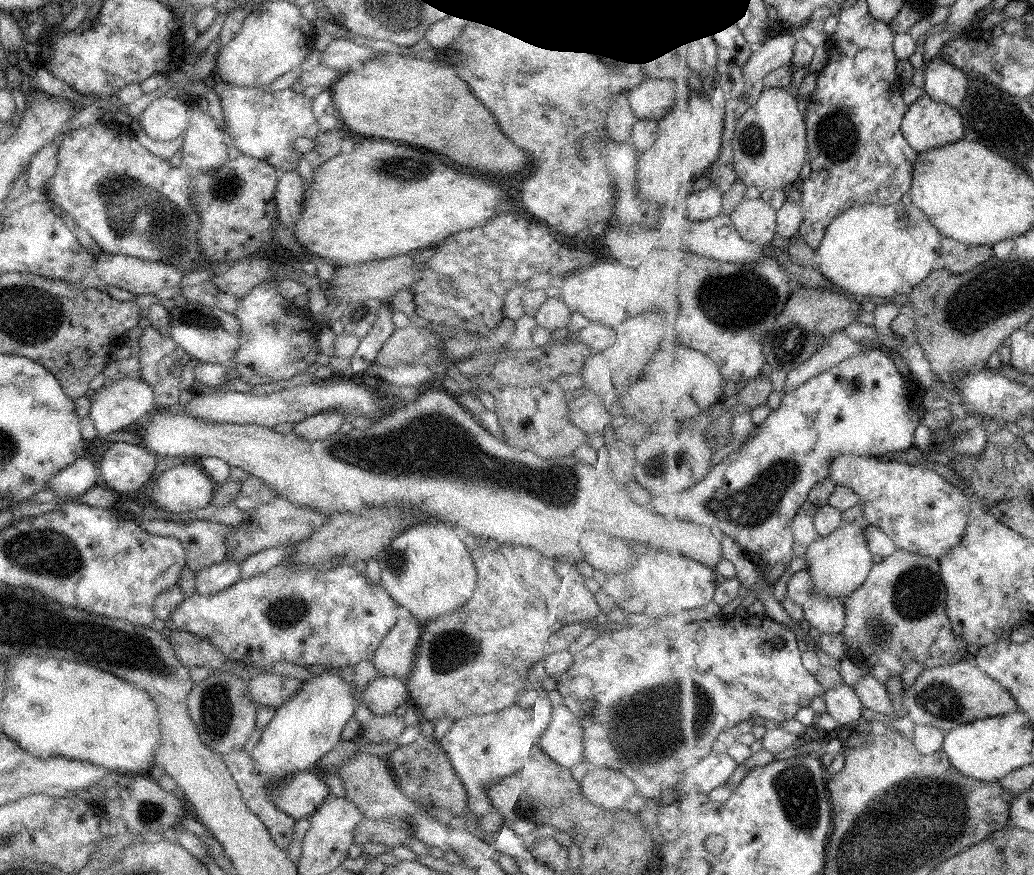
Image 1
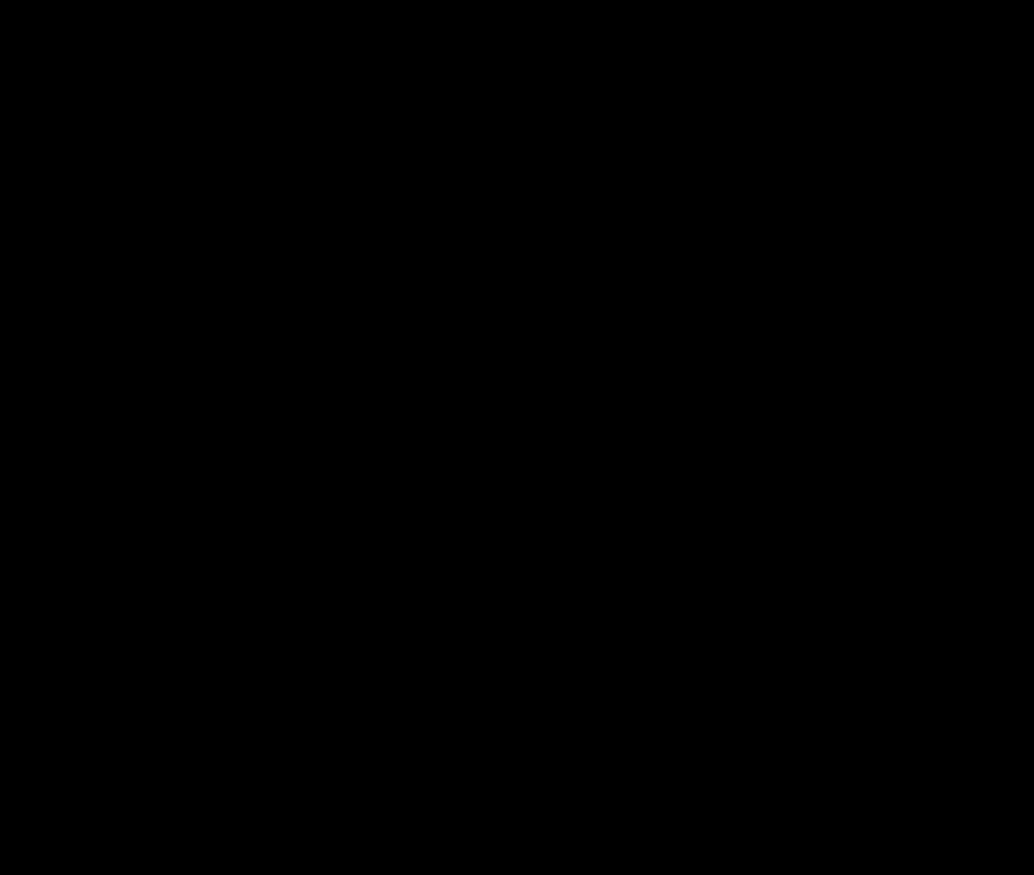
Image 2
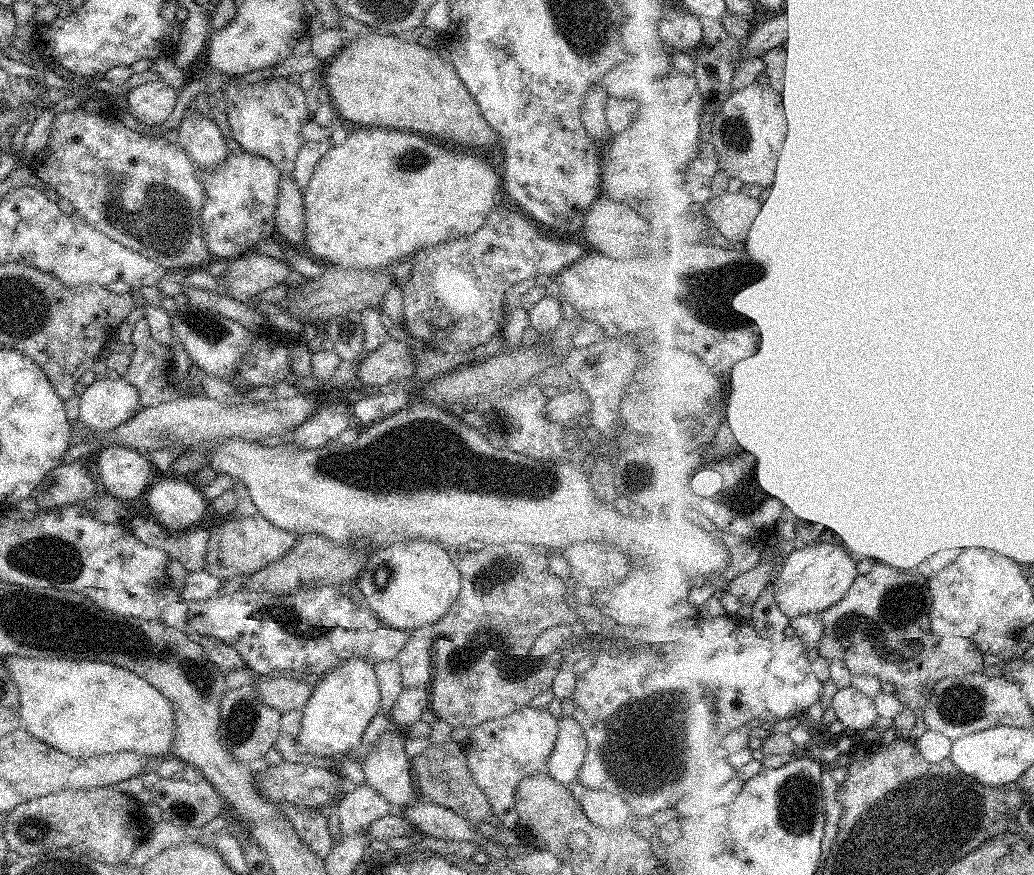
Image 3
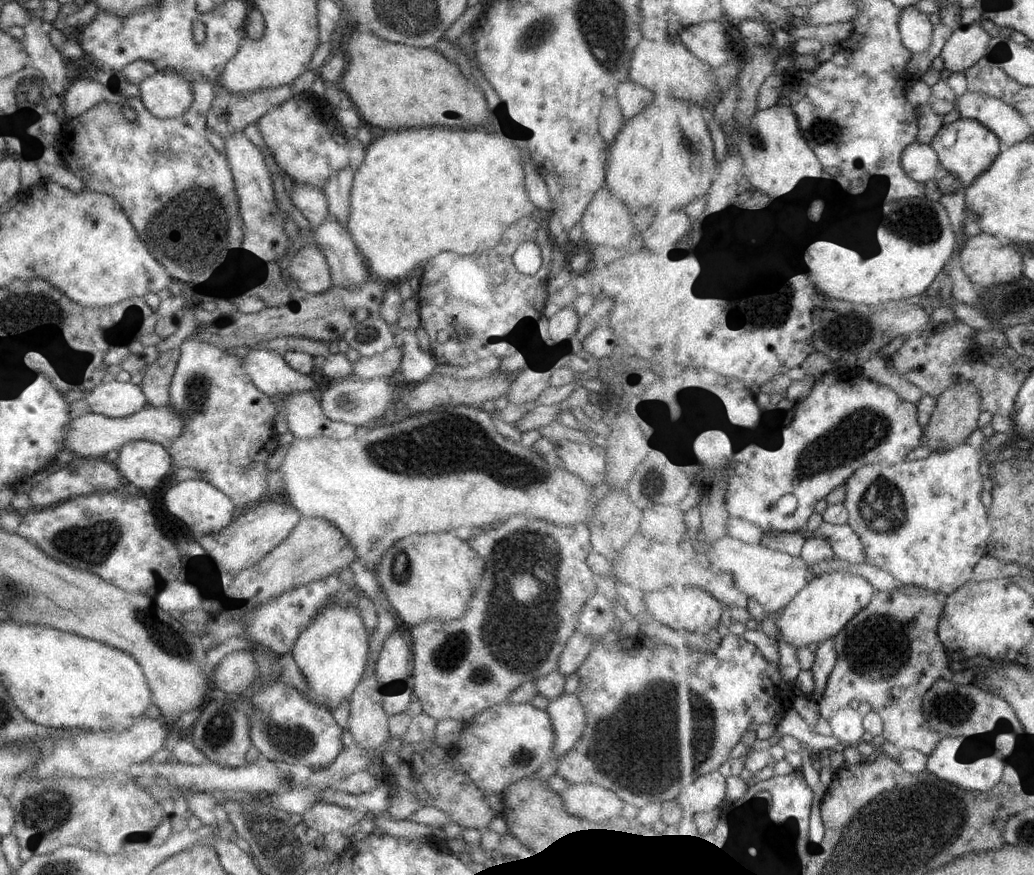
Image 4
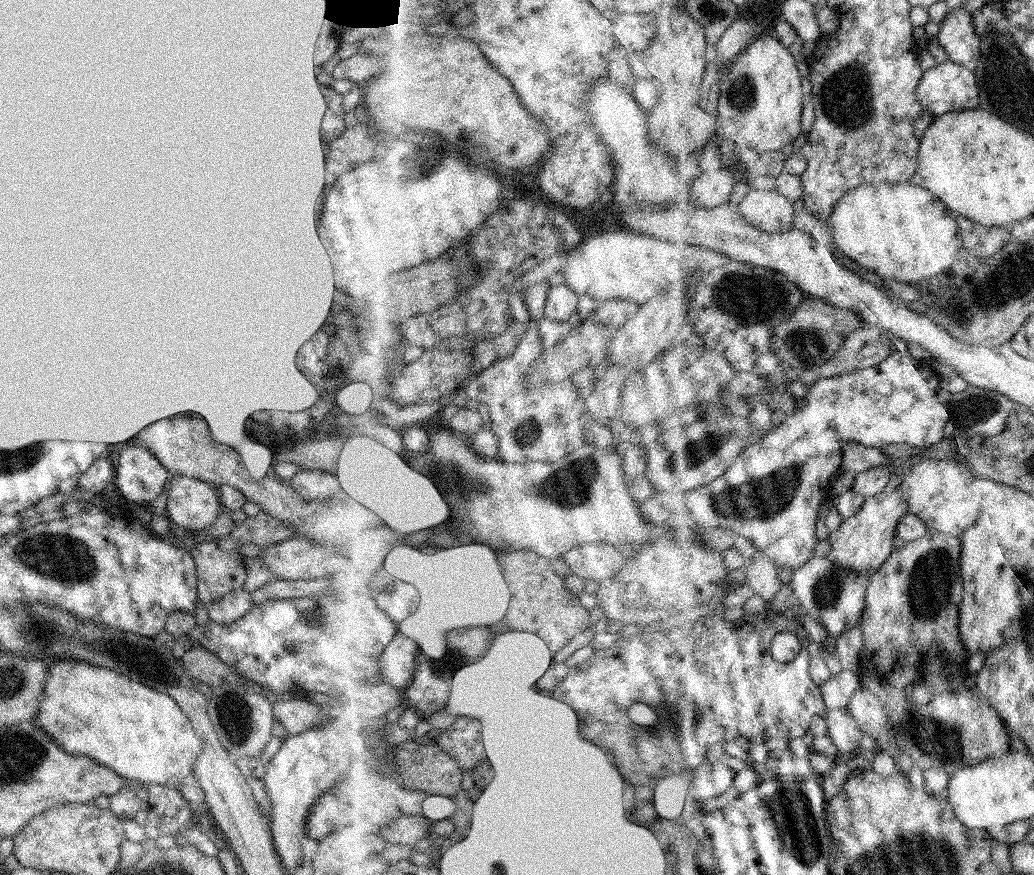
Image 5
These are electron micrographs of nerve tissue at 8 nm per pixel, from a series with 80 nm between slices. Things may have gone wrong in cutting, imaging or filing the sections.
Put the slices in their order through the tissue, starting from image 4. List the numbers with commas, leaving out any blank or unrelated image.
4, 3, 1, 5

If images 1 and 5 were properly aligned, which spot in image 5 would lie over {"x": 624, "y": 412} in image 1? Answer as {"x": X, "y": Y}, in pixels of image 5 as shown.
{"x": 630, "y": 419}

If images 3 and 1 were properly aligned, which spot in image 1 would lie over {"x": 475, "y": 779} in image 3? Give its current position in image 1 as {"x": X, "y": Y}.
{"x": 458, "y": 781}

